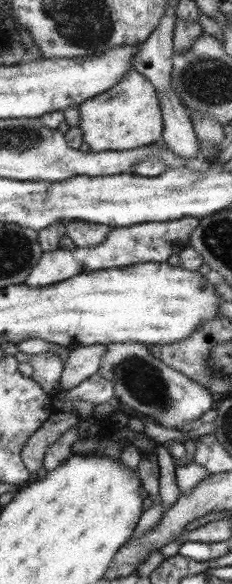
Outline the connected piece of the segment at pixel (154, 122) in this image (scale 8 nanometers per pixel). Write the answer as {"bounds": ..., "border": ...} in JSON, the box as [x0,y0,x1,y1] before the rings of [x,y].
{"bounds":[77,69,163,153],"border":[[[133,69],[113,89],[81,103],[77,109],[79,129],[91,153],[139,149],[163,139],[163,115],[155,87]]]}

